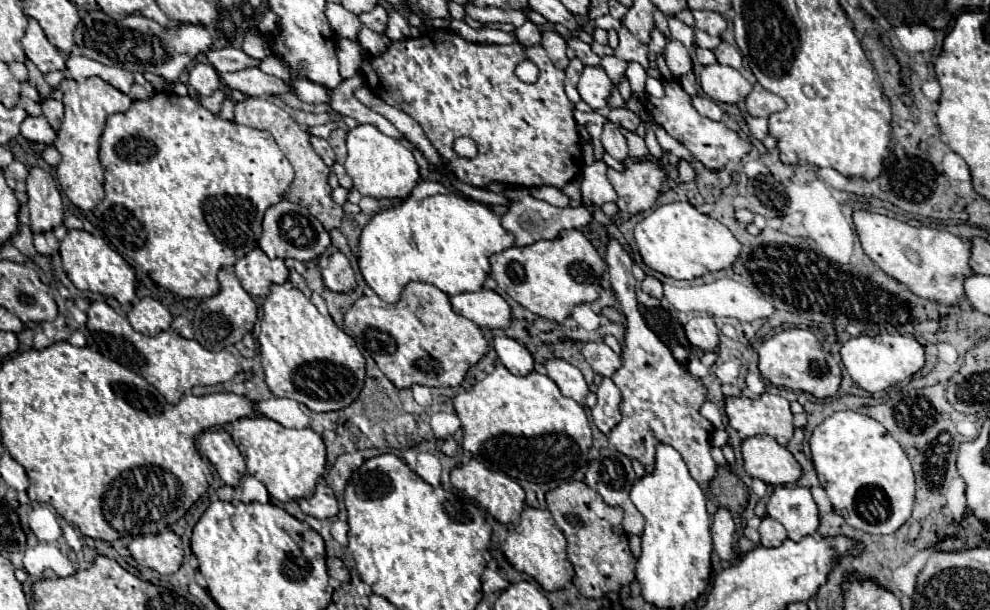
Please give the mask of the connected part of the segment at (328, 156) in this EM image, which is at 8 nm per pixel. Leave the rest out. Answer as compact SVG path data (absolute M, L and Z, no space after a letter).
M311 136L311 146L313 146L313 150L321 156L321 160L323 160L327 166L333 166L333 162L335 162L335 152L333 152L333 148L331 148L331 144L329 144L327 140L317 138L317 136Z

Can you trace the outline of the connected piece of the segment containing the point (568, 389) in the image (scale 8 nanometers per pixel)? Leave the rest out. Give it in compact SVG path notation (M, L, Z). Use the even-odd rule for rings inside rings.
M549 358L545 360L547 376L559 386L561 394L567 398L573 398L575 402L583 402L583 398L589 394L589 386L583 380L583 374L577 366L561 360L561 358Z

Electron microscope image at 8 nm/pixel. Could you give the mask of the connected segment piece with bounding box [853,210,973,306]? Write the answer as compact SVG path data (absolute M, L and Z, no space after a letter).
M857 210L853 214L853 222L865 254L891 278L909 286L913 294L943 306L957 306L959 300L965 298L963 282L969 274L973 274L969 266L971 244L967 240L961 240L945 230L915 228L865 210Z

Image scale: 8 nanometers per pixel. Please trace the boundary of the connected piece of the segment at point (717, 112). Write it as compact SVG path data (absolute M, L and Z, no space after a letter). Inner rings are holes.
M693 96L693 106L697 108L699 114L711 118L711 120L721 120L723 118L723 110L711 100L711 98L705 98L705 96Z

